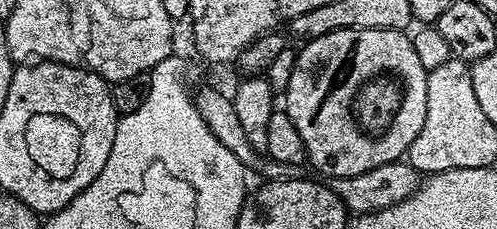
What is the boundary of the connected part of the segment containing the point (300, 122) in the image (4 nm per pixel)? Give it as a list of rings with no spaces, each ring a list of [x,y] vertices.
[[[344,29],[309,40],[296,54],[294,75],[290,75],[288,88],[283,90],[282,105],[294,119],[294,127],[298,127],[298,135],[302,135],[302,143],[306,143],[308,152],[307,164],[313,165],[320,173],[325,173],[328,179],[333,177],[353,177],[362,175],[374,167],[382,167],[391,161],[401,160],[407,154],[408,148],[414,143],[418,131],[422,131],[422,123],[426,123],[426,83],[428,82],[428,69],[420,58],[418,50],[412,46],[407,32],[399,29]]]

